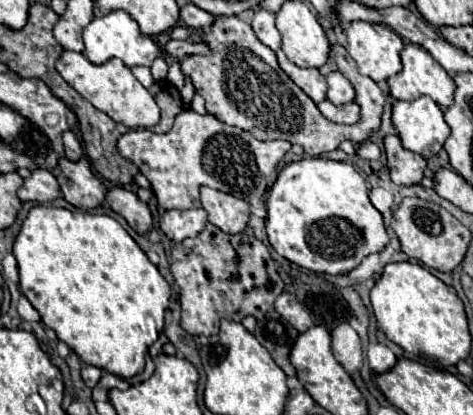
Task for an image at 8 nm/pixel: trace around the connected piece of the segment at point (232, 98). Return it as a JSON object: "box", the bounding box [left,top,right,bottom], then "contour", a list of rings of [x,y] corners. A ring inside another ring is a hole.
{"box":[180,16,386,156],"contour":[[[238,16],[214,18],[210,30],[202,34],[202,42],[210,46],[210,54],[186,56],[180,62],[180,68],[192,80],[194,90],[204,98],[206,110],[224,124],[242,128],[258,140],[288,140],[290,144],[302,146],[310,156],[332,152],[340,146],[342,140],[362,144],[370,138],[372,132],[380,128],[386,96],[374,80],[358,72],[354,60],[350,60],[346,48],[342,46],[334,44],[332,52],[338,72],[342,72],[352,82],[356,104],[360,106],[360,120],[352,126],[334,124],[322,116],[314,102],[308,100],[308,96],[282,72],[276,62],[276,54],[264,46],[256,38],[252,26]]]}

